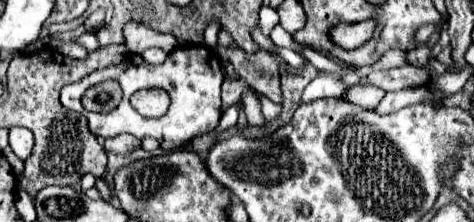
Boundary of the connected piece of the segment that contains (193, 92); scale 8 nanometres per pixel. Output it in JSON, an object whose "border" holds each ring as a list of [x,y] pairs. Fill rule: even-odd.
{"border":[[[177,46],[175,50],[169,52],[169,56],[163,64],[149,64],[139,54],[131,54],[115,66],[95,70],[85,80],[71,84],[71,86],[65,86],[61,90],[61,102],[67,110],[73,110],[73,112],[87,116],[89,130],[97,138],[131,134],[131,136],[141,140],[143,136],[153,136],[153,138],[159,140],[161,148],[169,152],[169,150],[175,150],[175,148],[187,144],[195,136],[213,130],[219,124],[219,118],[221,118],[221,84],[223,84],[221,62],[219,62],[219,58],[213,50],[209,50],[207,46]],[[109,78],[121,82],[121,88],[123,88],[121,104],[109,114],[95,114],[95,112],[83,110],[83,106],[81,106],[83,92],[89,86],[103,82],[103,80],[109,80]],[[143,88],[163,88],[163,90],[167,90],[167,94],[171,96],[171,106],[169,106],[169,112],[165,116],[145,118],[145,116],[137,114],[137,110],[133,110],[129,98],[133,96],[133,92],[143,90]]]}

